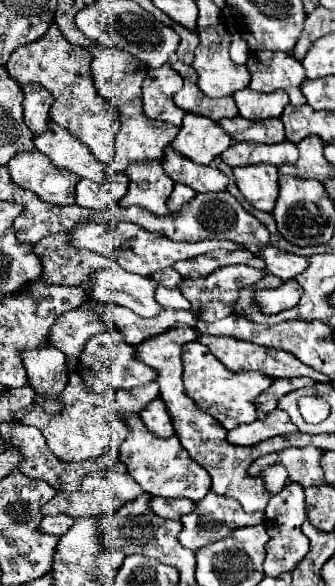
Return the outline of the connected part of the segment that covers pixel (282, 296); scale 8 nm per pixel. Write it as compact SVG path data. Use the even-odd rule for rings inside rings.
M292 278L276 290L258 290L256 302L266 314L276 314L276 312L282 312L282 310L296 306L303 294L302 287Z

